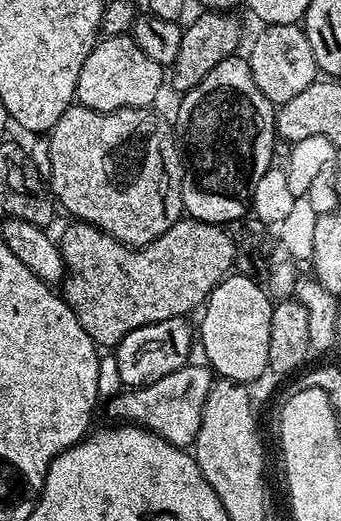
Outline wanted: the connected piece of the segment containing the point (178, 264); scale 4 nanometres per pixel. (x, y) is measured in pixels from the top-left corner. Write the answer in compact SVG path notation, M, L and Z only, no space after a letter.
M181 217L159 239L153 240L145 247L130 248L127 244L114 239L99 227L91 223L78 221L58 240L59 252L63 254L65 274L61 280L62 298L75 311L81 321L81 329L100 348L114 349L133 329L153 325L157 321L169 321L190 316L190 311L202 308L211 296L211 290L228 275L235 265L235 246L231 232L226 226L206 223L200 219Z

